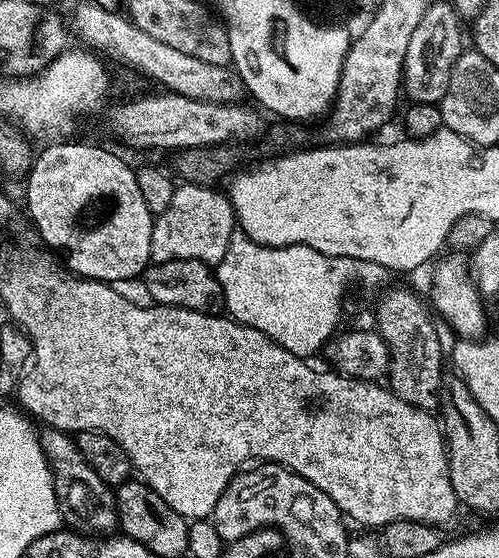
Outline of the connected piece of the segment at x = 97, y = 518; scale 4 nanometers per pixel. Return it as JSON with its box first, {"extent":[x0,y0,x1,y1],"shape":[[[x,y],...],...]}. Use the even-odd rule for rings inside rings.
{"extent":[38,426,118,538],"shape":[[[44,426],[39,429],[38,435],[52,471],[52,485],[60,507],[61,521],[71,531],[82,532],[93,538],[115,533],[118,521],[116,493],[113,485],[102,482],[102,478],[98,478],[94,466],[90,466],[90,462],[86,462],[86,458],[82,458],[82,454],[76,449],[75,439],[69,433]]]}

